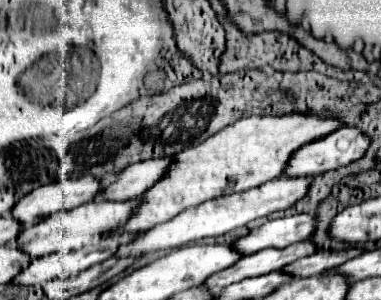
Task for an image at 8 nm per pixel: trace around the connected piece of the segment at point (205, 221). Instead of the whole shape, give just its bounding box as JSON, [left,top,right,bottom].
[116,177,310,259]

